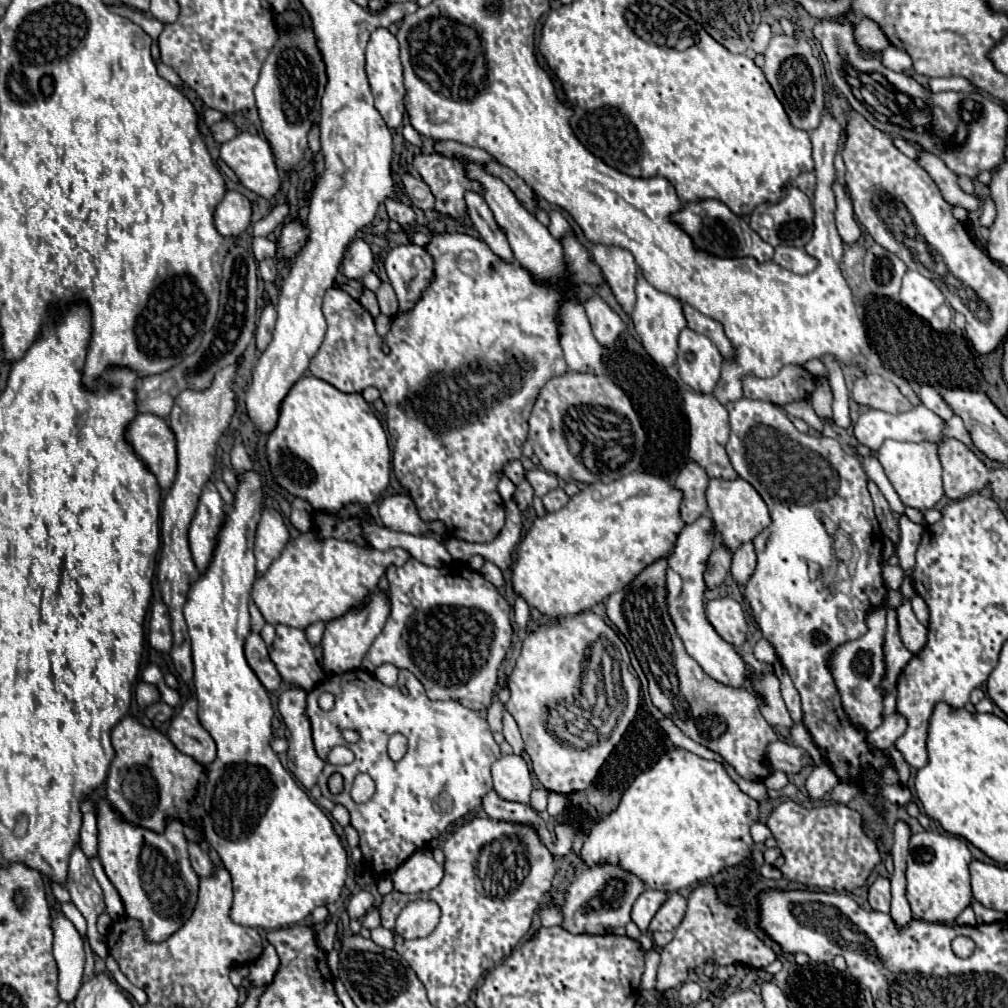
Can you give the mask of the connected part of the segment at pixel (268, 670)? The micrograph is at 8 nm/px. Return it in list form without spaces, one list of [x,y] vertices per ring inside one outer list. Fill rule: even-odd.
[[[251,632],[245,640],[245,658],[251,666],[251,670],[257,674],[259,682],[271,692],[271,690],[277,690],[281,686],[281,676],[275,668],[275,664],[271,662],[269,658],[269,650],[267,650],[267,644],[263,642],[263,638],[255,632]]]

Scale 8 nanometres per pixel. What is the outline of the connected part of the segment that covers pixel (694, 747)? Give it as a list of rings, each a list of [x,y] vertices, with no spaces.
[[[667,716],[665,718],[661,718],[659,720],[659,724],[661,724],[661,728],[667,732],[667,738],[675,744],[675,746],[679,746],[679,748],[685,748],[685,750],[689,750],[689,752],[695,752],[695,754],[699,754],[699,756],[703,756],[703,758],[709,758],[709,760],[717,760],[717,762],[725,762],[719,754],[713,754],[711,750],[705,750],[705,746],[701,746],[701,744],[697,744],[697,742],[693,742],[691,738],[687,738]]]

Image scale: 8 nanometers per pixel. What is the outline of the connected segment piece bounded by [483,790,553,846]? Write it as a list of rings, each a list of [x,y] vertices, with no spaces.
[[[493,790],[483,798],[483,810],[501,822],[509,822],[509,824],[521,824],[521,826],[529,826],[537,832],[539,840],[543,846],[551,846],[551,834],[543,822],[543,818],[529,806],[529,804],[519,804],[519,802],[505,802],[501,798],[497,798],[497,794],[493,794]]]

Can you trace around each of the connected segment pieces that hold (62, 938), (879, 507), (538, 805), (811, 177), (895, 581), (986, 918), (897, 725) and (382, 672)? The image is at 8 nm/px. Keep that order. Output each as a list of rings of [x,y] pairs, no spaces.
[[[53,910],[53,954],[59,968],[59,996],[65,1002],[71,1002],[83,980],[83,966],[85,966],[85,952],[83,940],[75,926],[61,914]]]
[[[869,482],[869,492],[871,492],[871,498],[875,502],[875,514],[877,514],[877,520],[883,528],[883,534],[893,542],[893,546],[897,546],[899,542],[899,526],[897,526],[897,518],[893,516],[889,504],[885,502],[885,496],[879,492],[879,488]]]
[[[541,788],[541,790],[533,790],[533,794],[531,794],[531,806],[537,810],[537,812],[541,812],[541,810],[545,810],[547,808],[547,790],[545,788]]]
[[[805,172],[805,174],[799,174],[797,178],[789,180],[789,184],[785,186],[785,190],[791,188],[791,186],[795,186],[795,188],[799,188],[801,192],[805,192],[805,194],[813,200],[813,194],[815,194],[815,182],[817,182],[815,174],[813,174],[813,172]]]
[[[886,561],[882,562],[882,578],[885,578],[887,588],[897,590],[899,584],[901,584],[901,578],[903,578],[900,565],[890,565]]]
[[[973,902],[971,904],[973,910],[975,910],[975,916],[977,916],[977,924],[991,924],[991,922],[999,922],[999,920],[1005,920],[1007,916],[997,912],[997,910],[989,910],[985,906],[981,906],[979,902]]]
[[[895,712],[893,714],[885,714],[885,722],[867,736],[867,742],[871,748],[879,748],[879,750],[887,750],[889,746],[895,744],[895,740],[907,730],[907,718],[903,714]]]
[[[381,666],[379,670],[375,670],[375,676],[377,676],[377,680],[381,680],[387,686],[395,686],[395,682],[397,682],[397,668]]]

